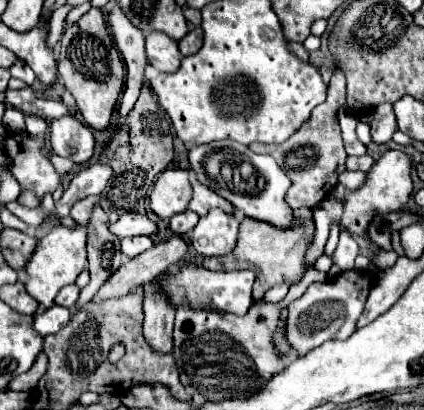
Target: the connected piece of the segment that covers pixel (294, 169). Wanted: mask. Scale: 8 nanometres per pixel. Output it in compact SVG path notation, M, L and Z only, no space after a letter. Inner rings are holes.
M334 70L328 84L328 96L322 104L314 108L310 120L298 132L294 132L294 136L290 136L286 142L268 146L268 154L274 156L278 166L292 180L292 186L286 198L292 208L314 208L338 184L338 174L346 170L344 166L346 150L342 144L340 124L336 118L336 112L344 102L346 102L346 78L342 70Z

